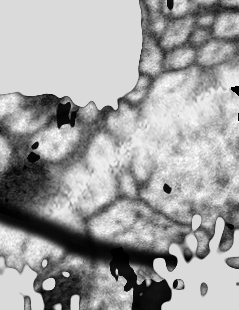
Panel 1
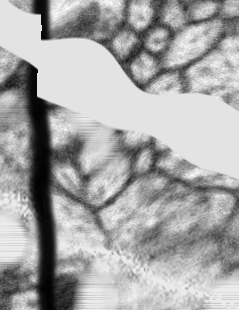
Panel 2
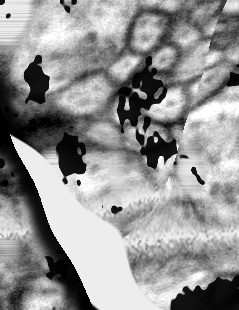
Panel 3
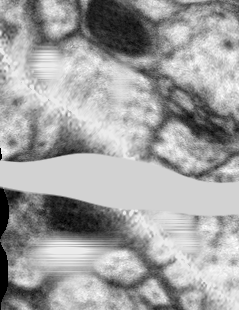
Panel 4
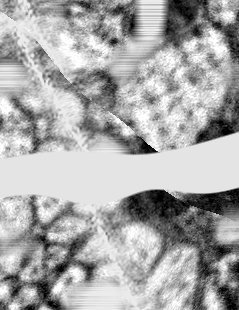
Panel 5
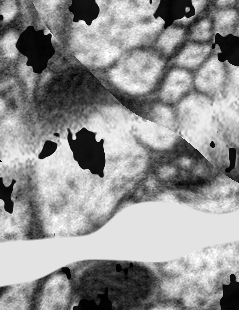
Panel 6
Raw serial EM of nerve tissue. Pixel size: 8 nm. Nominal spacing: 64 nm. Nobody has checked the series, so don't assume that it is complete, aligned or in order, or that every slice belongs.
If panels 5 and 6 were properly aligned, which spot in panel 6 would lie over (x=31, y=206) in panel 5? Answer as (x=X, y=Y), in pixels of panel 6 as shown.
(x=226, y=69)

